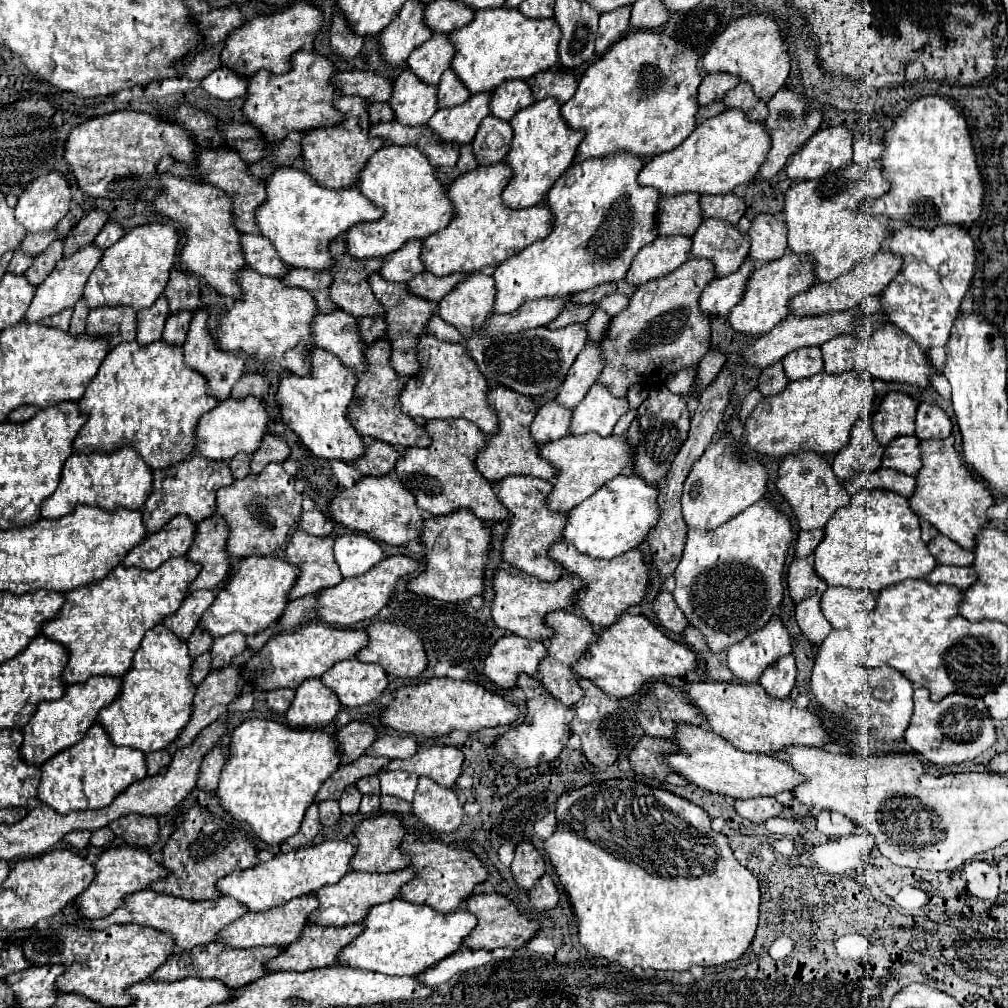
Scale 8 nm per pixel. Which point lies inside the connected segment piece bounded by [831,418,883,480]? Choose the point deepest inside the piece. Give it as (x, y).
(863, 453)

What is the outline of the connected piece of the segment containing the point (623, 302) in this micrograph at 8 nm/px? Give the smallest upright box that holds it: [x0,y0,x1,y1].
[597,294,629,316]

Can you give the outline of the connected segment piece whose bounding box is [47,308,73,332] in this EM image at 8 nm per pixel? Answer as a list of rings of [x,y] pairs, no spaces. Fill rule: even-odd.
[[[67,308],[67,310],[51,316],[51,318],[47,320],[47,324],[53,326],[53,328],[59,328],[59,330],[65,330],[65,332],[67,332],[67,330],[69,330],[69,322],[71,322],[71,314],[73,314],[73,310]]]

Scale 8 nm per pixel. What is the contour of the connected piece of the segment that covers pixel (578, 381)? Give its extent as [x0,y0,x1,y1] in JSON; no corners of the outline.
[555,342,603,408]

